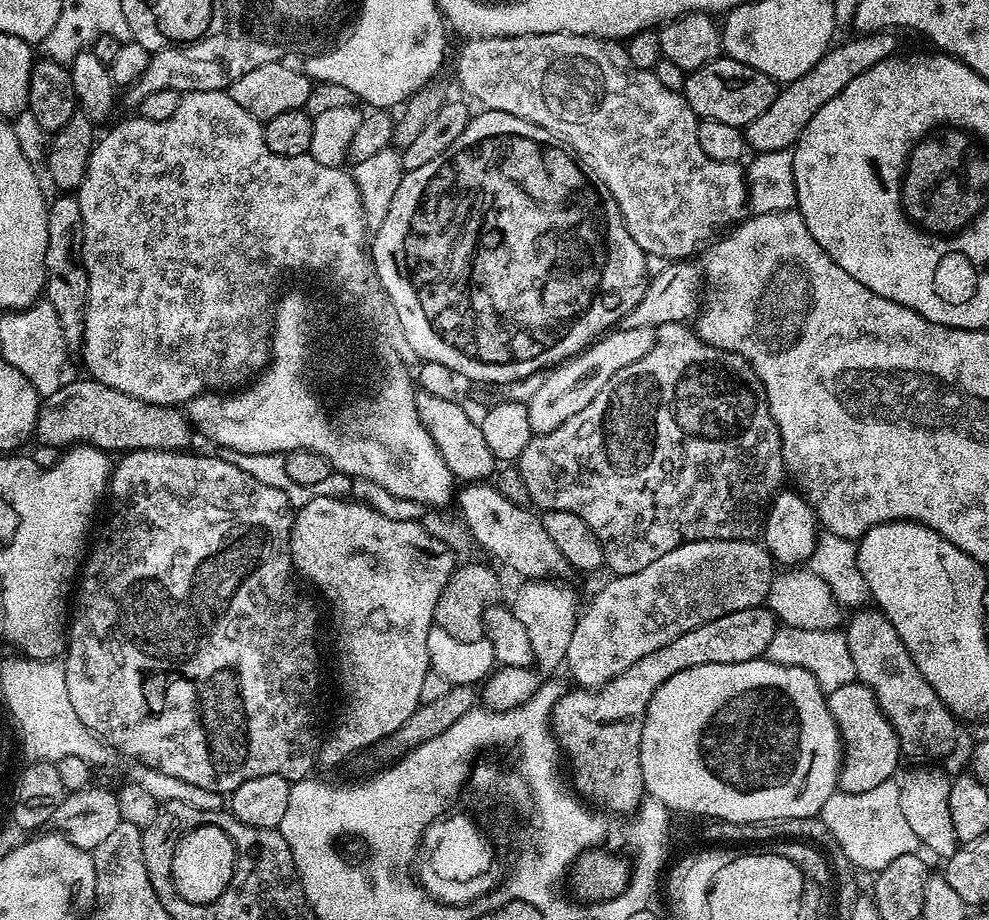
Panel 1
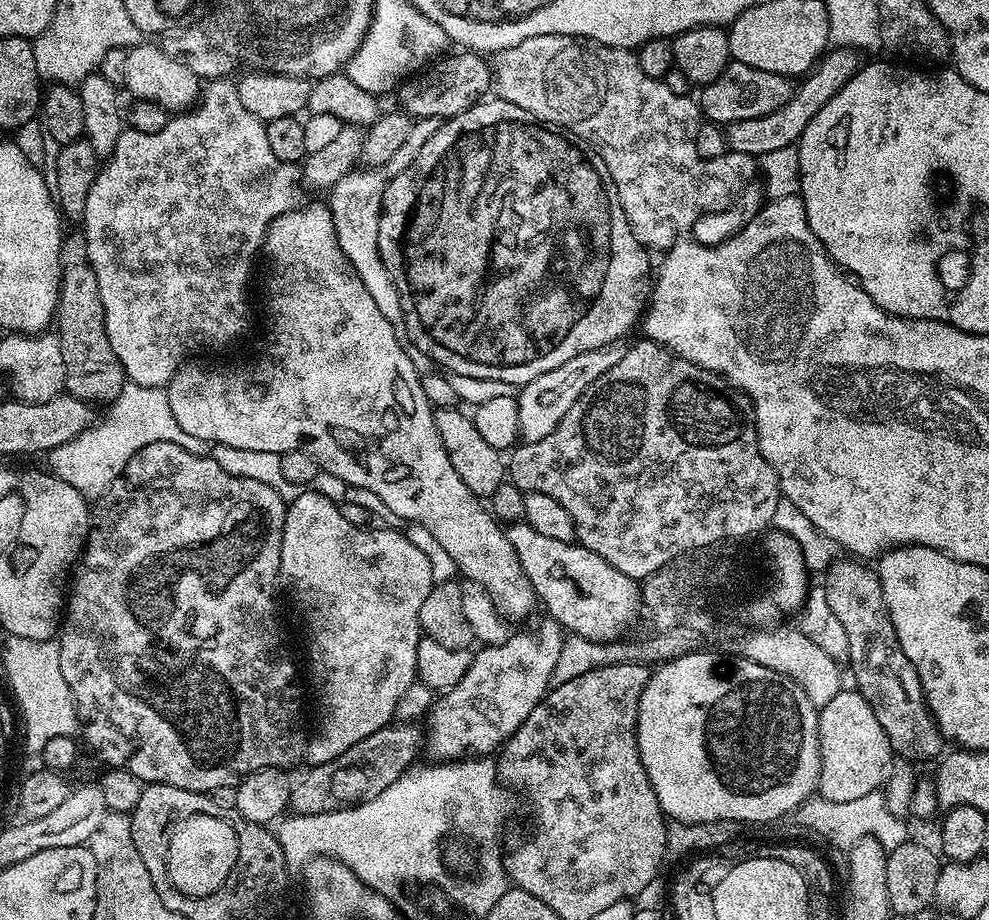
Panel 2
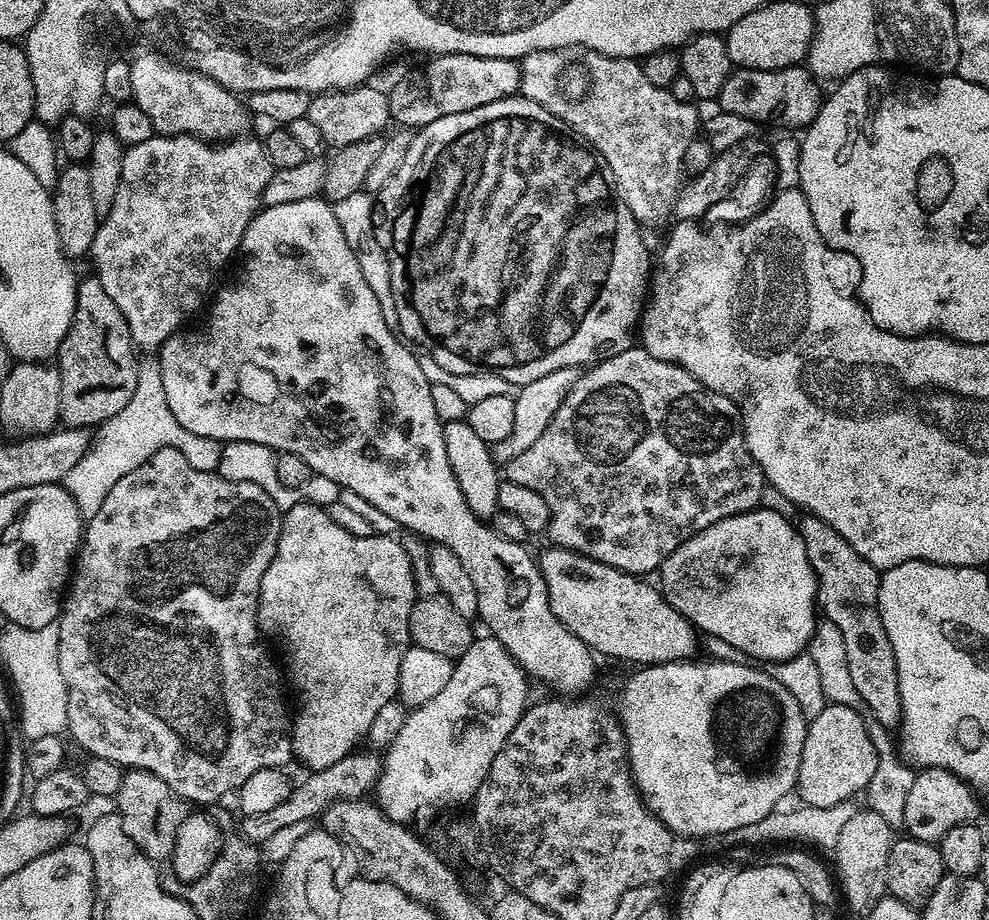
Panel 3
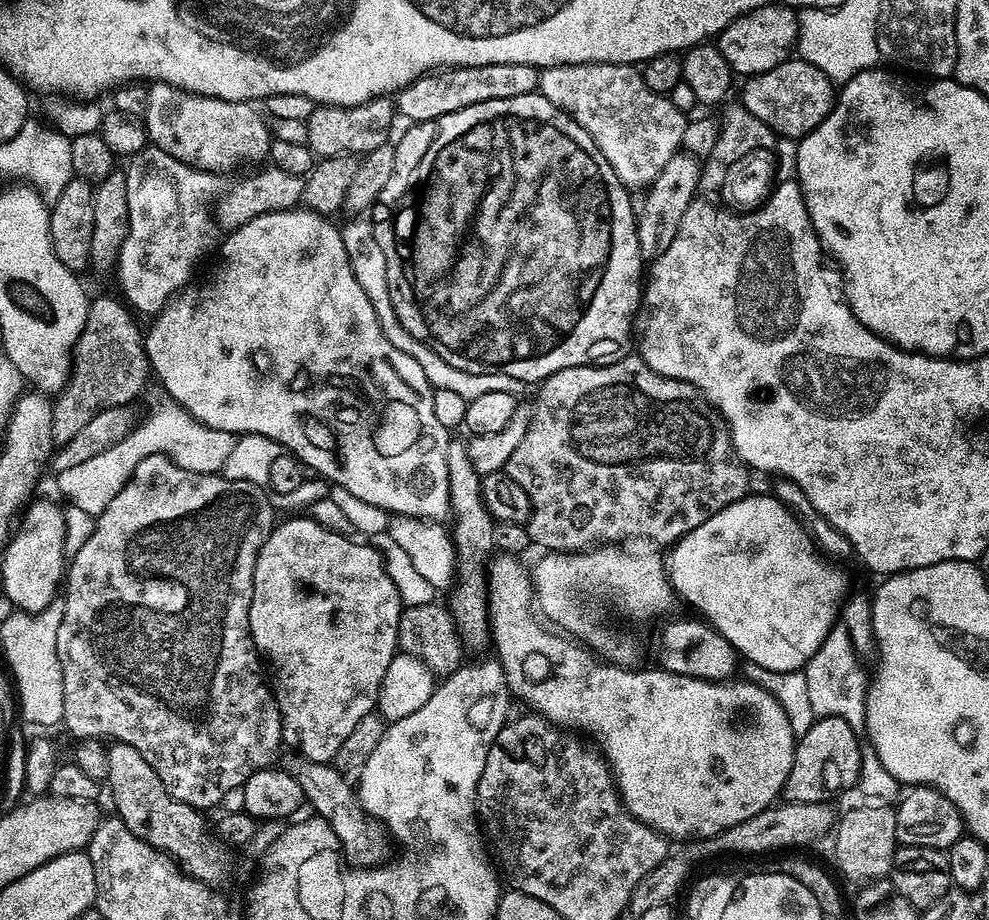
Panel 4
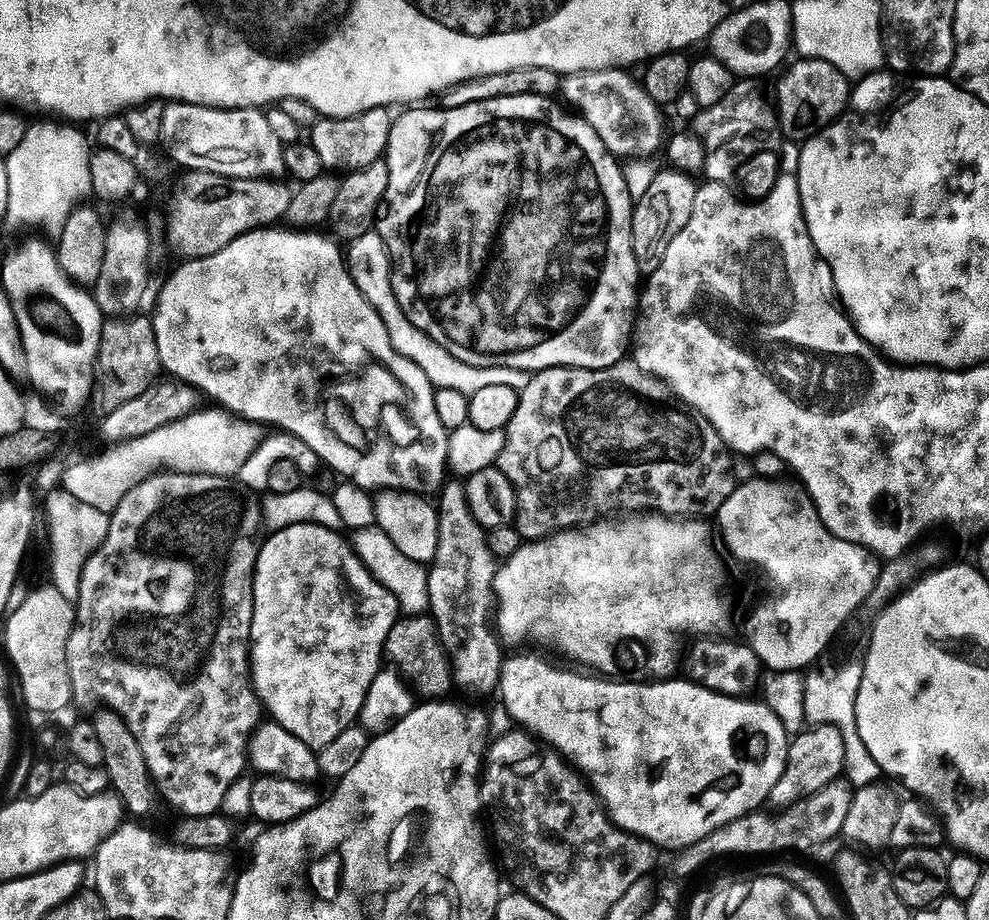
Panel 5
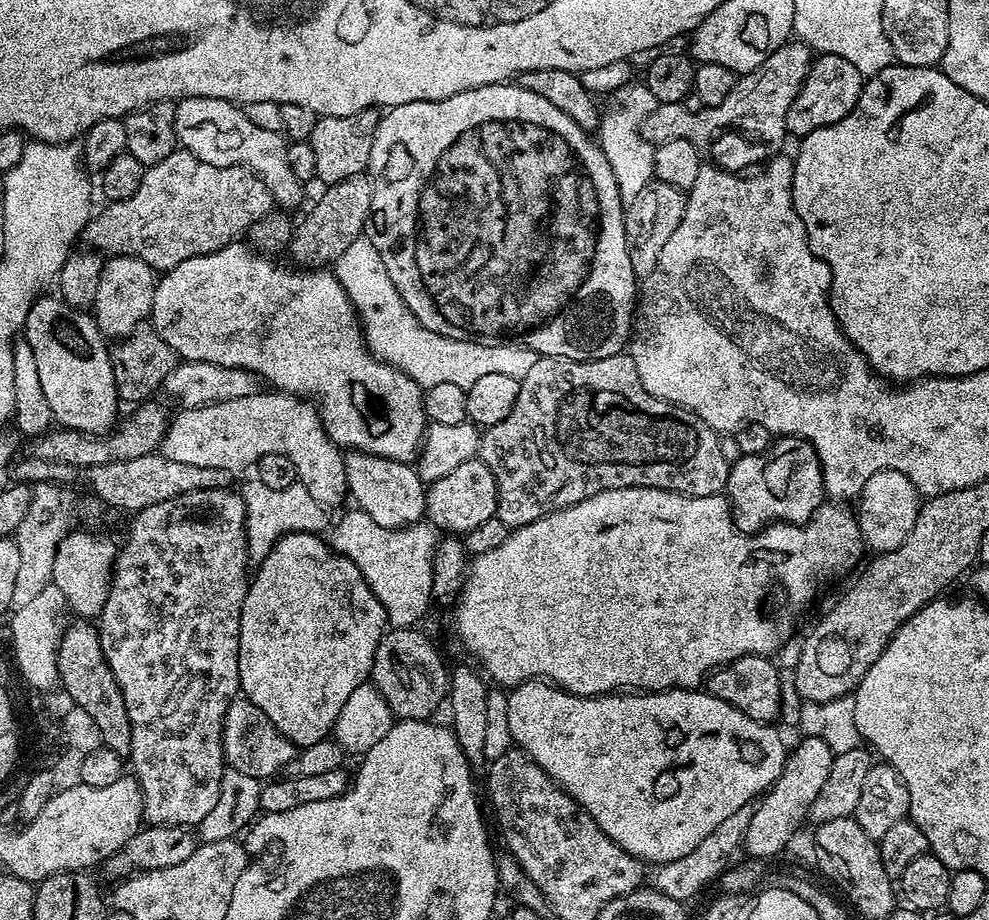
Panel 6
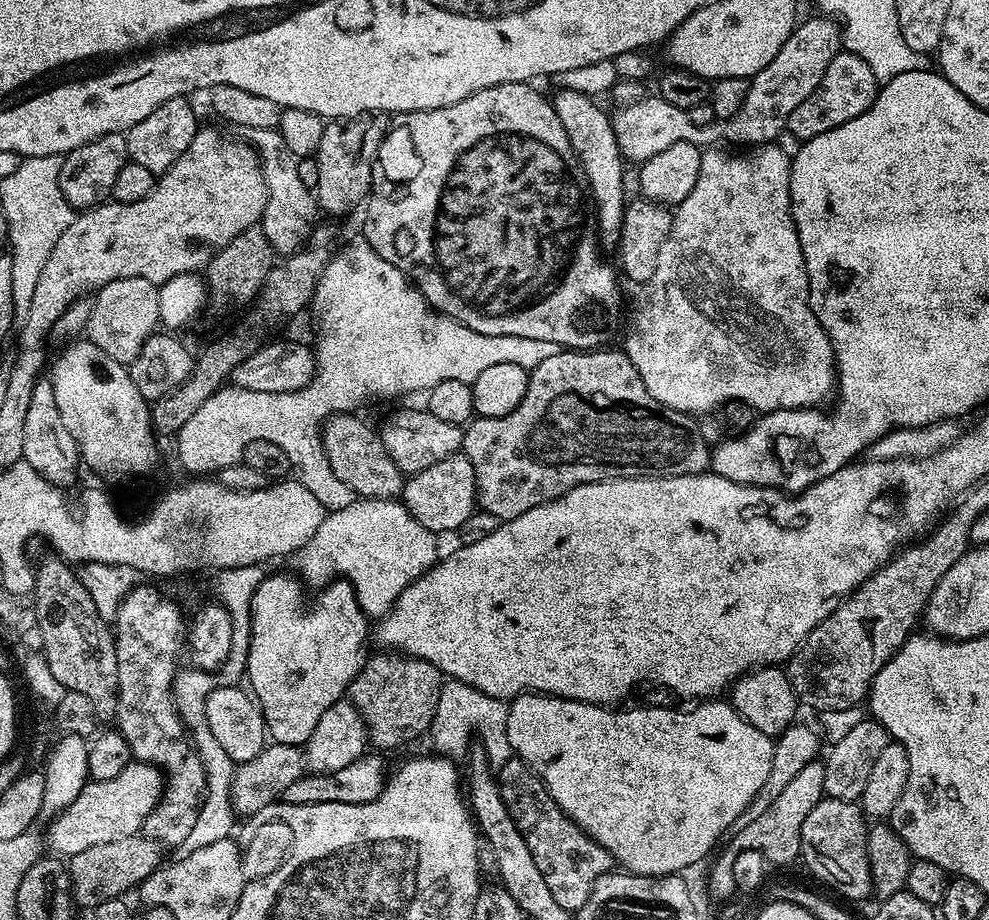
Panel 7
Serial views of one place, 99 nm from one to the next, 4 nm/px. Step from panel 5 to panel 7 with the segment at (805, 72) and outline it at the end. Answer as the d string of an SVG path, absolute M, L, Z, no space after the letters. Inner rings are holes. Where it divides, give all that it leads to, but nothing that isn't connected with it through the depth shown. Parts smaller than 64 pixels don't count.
M842 50L832 59L830 66L826 66L826 74L822 74L822 82L818 82L814 94L810 94L810 98L806 98L806 102L802 102L794 114L790 114L786 130L801 142L818 138L818 134L826 134L826 130L834 130L834 126L842 126L842 122L858 118L858 114L872 105L877 91L878 81L874 70L870 70L862 58Z

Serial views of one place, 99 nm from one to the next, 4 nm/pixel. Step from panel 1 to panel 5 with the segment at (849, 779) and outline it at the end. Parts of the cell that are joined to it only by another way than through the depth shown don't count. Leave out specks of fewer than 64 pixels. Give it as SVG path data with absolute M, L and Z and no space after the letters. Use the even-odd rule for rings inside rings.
M829 724L805 727L804 731L795 733L789 739L784 769L778 782L774 782L770 790L767 803L769 805L777 804L775 807L783 810L788 805L803 800L805 796L812 796L820 792L822 786L837 779L844 771L844 747L838 730Z

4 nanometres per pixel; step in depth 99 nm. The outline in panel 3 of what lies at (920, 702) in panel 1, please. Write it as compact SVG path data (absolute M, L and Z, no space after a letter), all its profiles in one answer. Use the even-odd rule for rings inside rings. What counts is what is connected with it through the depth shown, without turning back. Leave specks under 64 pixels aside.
M811 514L802 518L798 531L806 546L807 560L816 574L817 607L825 619L834 622L845 639L846 662L861 703L868 706L875 723L884 728L897 727L902 716L901 698L893 647L877 606L879 569L870 566L828 523Z

